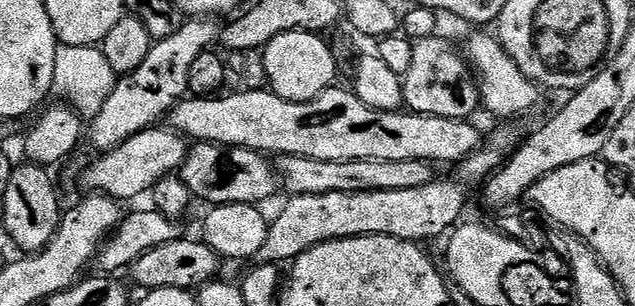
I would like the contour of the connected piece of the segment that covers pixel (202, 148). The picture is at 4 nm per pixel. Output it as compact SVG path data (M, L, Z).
M194 143L185 155L179 175L190 188L191 196L198 201L206 200L206 205L209 206L258 205L265 198L279 192L279 172L274 161L266 153L256 152L250 148L226 148L224 144Z

